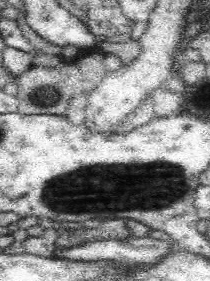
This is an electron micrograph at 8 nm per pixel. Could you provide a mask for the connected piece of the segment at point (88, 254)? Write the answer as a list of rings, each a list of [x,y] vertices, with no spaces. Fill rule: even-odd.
[[[144,237],[98,238],[84,240],[73,246],[56,246],[51,255],[58,259],[72,261],[98,261],[111,259],[126,264],[149,264],[166,253],[170,247],[168,241]]]

